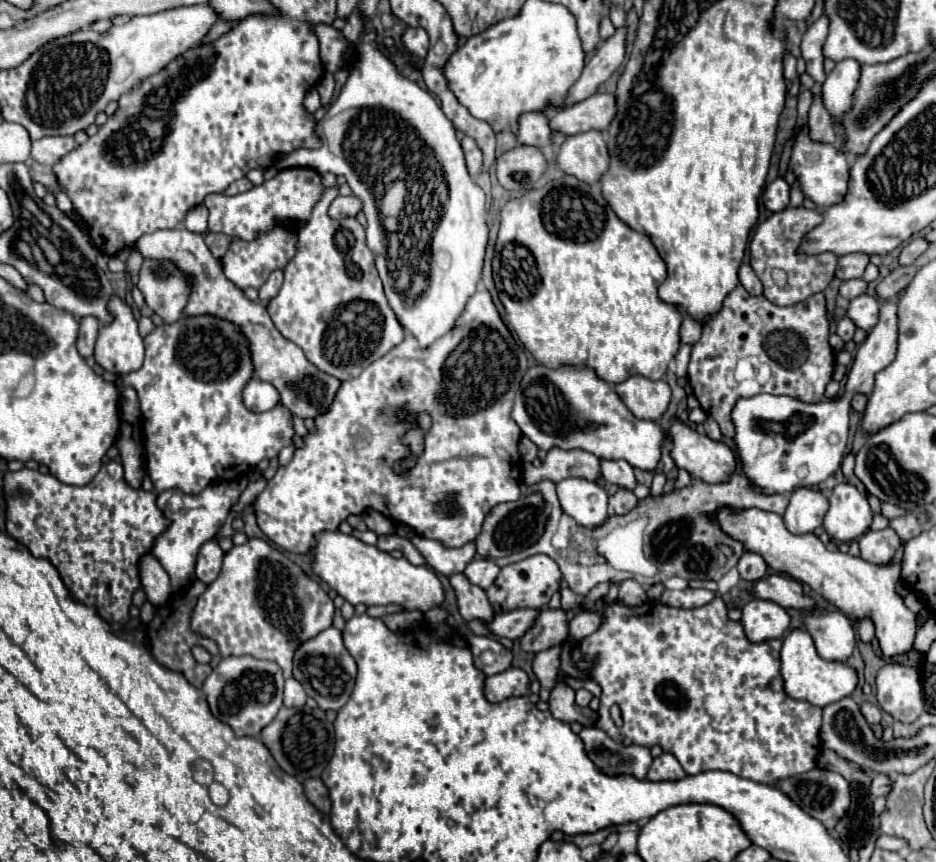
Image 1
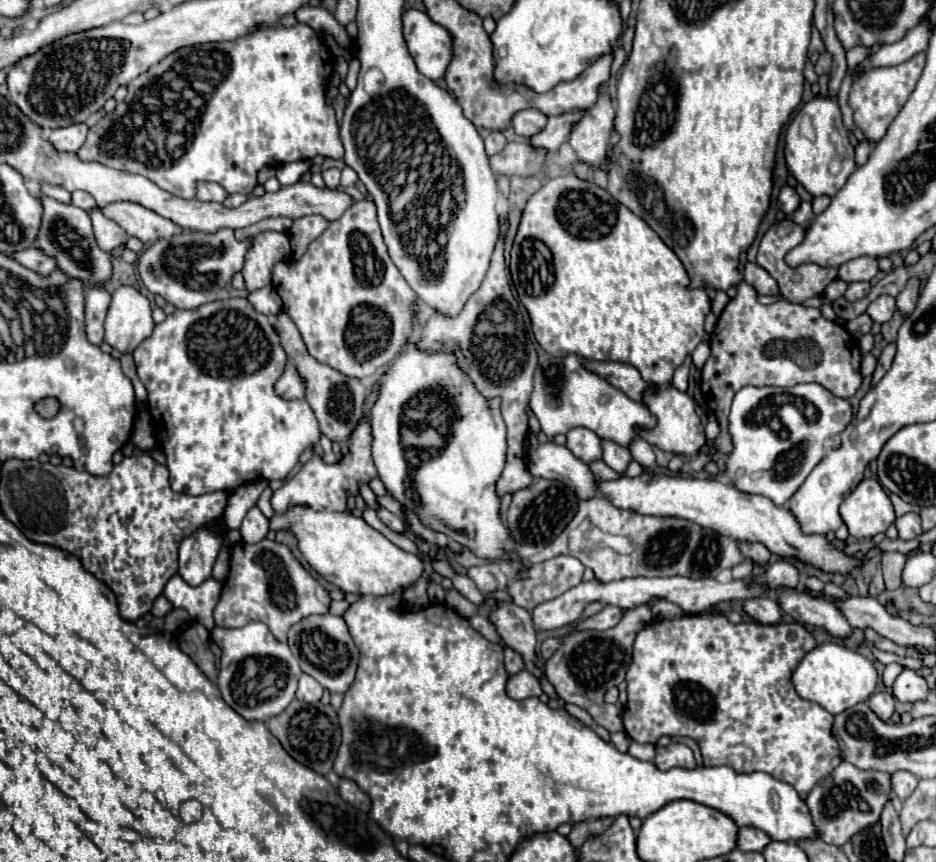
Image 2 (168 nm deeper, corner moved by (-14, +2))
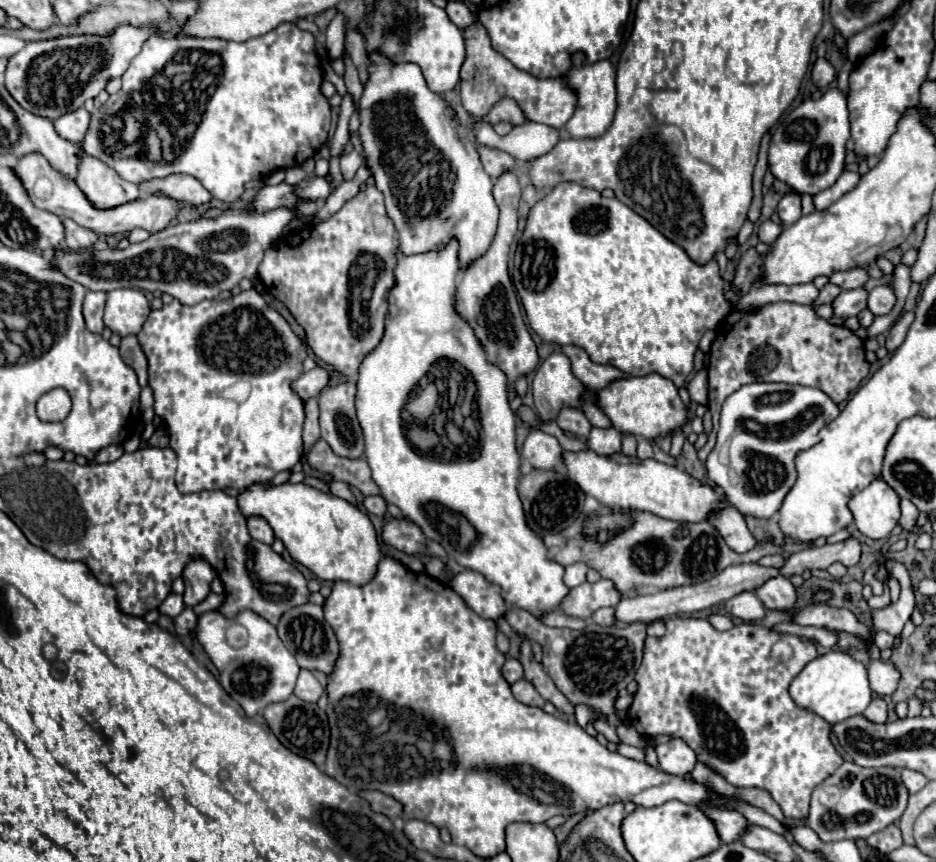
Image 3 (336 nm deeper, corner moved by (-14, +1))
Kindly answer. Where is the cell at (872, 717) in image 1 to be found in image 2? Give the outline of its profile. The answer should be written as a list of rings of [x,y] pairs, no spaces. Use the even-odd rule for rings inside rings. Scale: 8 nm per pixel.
[[[880,692],[880,694],[872,694],[868,700],[872,712],[876,712],[876,716],[880,720],[890,720],[890,716],[894,714],[894,698],[890,692]]]

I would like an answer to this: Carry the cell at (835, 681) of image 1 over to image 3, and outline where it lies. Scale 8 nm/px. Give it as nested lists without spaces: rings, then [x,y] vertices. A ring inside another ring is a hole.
[[[830,651],[810,661],[798,673],[798,677],[790,685],[790,697],[798,707],[822,717],[830,725],[836,725],[854,715],[862,715],[872,701],[872,691],[868,685],[868,671],[862,663],[858,663],[844,651]]]

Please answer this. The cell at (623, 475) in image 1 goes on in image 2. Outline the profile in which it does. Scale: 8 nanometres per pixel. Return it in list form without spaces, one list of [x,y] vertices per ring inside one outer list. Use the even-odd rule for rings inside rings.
[[[602,440],[602,450],[604,450],[602,460],[604,460],[612,470],[624,474],[626,468],[628,468],[628,464],[632,462],[632,454],[630,454],[630,450],[624,448],[624,446],[612,444],[612,442],[608,442],[608,440]]]

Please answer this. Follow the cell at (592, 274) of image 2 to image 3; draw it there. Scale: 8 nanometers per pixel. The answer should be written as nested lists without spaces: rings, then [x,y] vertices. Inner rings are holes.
[[[564,181],[564,183],[558,183],[544,199],[540,199],[530,209],[524,235],[522,235],[522,239],[518,243],[518,249],[516,249],[516,269],[512,273],[512,281],[514,281],[514,287],[516,287],[518,295],[520,295],[520,301],[524,305],[524,311],[526,311],[526,317],[528,317],[528,323],[530,323],[532,331],[536,331],[544,341],[550,341],[554,345],[576,345],[576,347],[582,347],[592,357],[594,363],[614,365],[616,369],[620,369],[622,373],[628,373],[628,375],[660,373],[662,377],[670,379],[678,387],[680,398],[689,410],[687,426],[691,424],[695,414],[690,411],[691,400],[688,399],[684,383],[686,383],[686,377],[690,375],[690,371],[694,369],[694,353],[698,349],[698,343],[700,343],[704,331],[716,329],[720,325],[720,321],[730,313],[730,303],[724,299],[724,291],[722,291],[724,289],[724,281],[720,277],[720,269],[718,269],[716,259],[710,259],[706,265],[694,263],[680,245],[676,245],[670,239],[666,239],[644,217],[634,213],[630,207],[626,207],[618,199],[606,199],[596,189],[586,189],[586,187],[578,185],[578,183]]]

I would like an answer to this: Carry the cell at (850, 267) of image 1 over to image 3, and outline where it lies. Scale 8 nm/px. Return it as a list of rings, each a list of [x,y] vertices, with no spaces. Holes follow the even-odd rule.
[[[864,269],[838,271],[830,277],[830,283],[838,285],[840,289],[858,289],[858,287],[864,287],[866,281],[868,281],[868,273]]]

